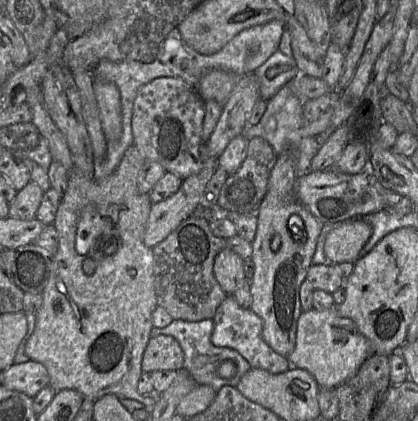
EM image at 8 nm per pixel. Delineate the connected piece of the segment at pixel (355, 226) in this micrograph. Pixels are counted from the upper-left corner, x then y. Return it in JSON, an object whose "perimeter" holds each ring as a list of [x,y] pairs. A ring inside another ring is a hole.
{"perimeter":[[[361,218],[336,223],[325,239],[324,251],[328,262],[355,263],[371,234],[371,225]]]}

